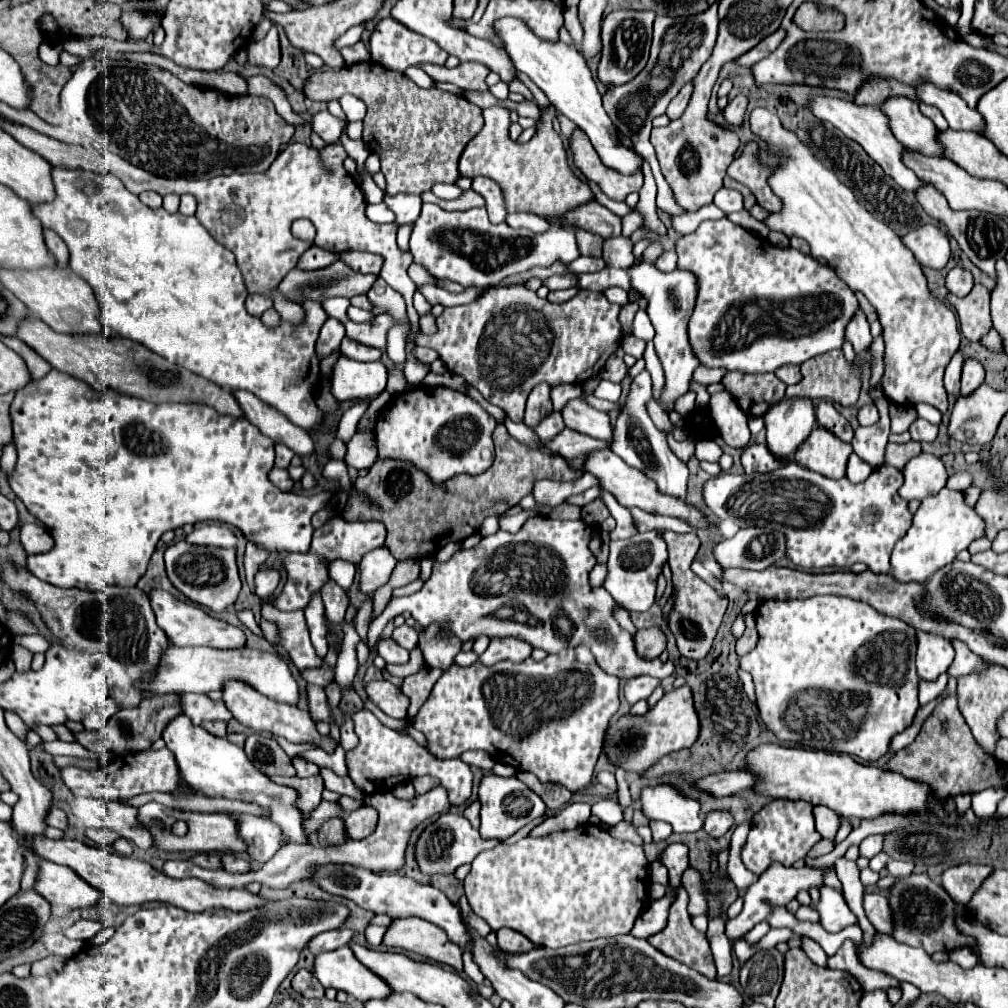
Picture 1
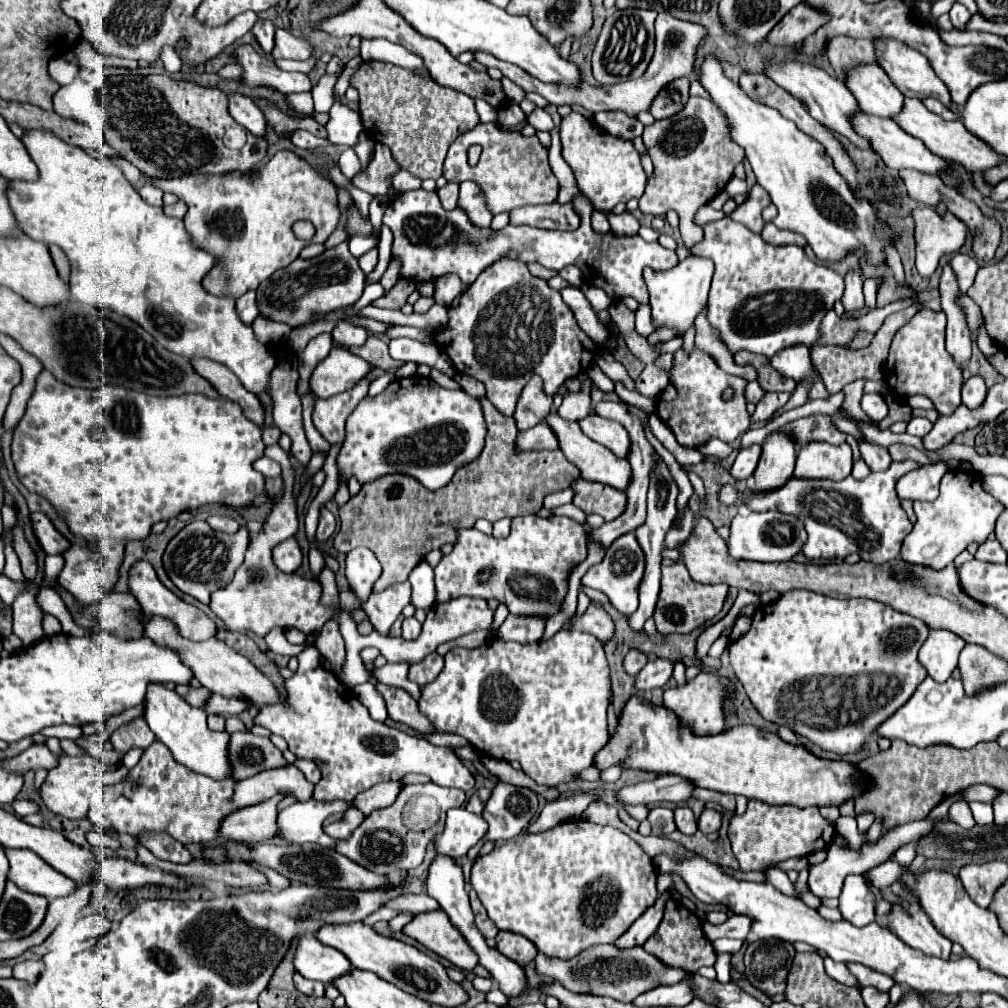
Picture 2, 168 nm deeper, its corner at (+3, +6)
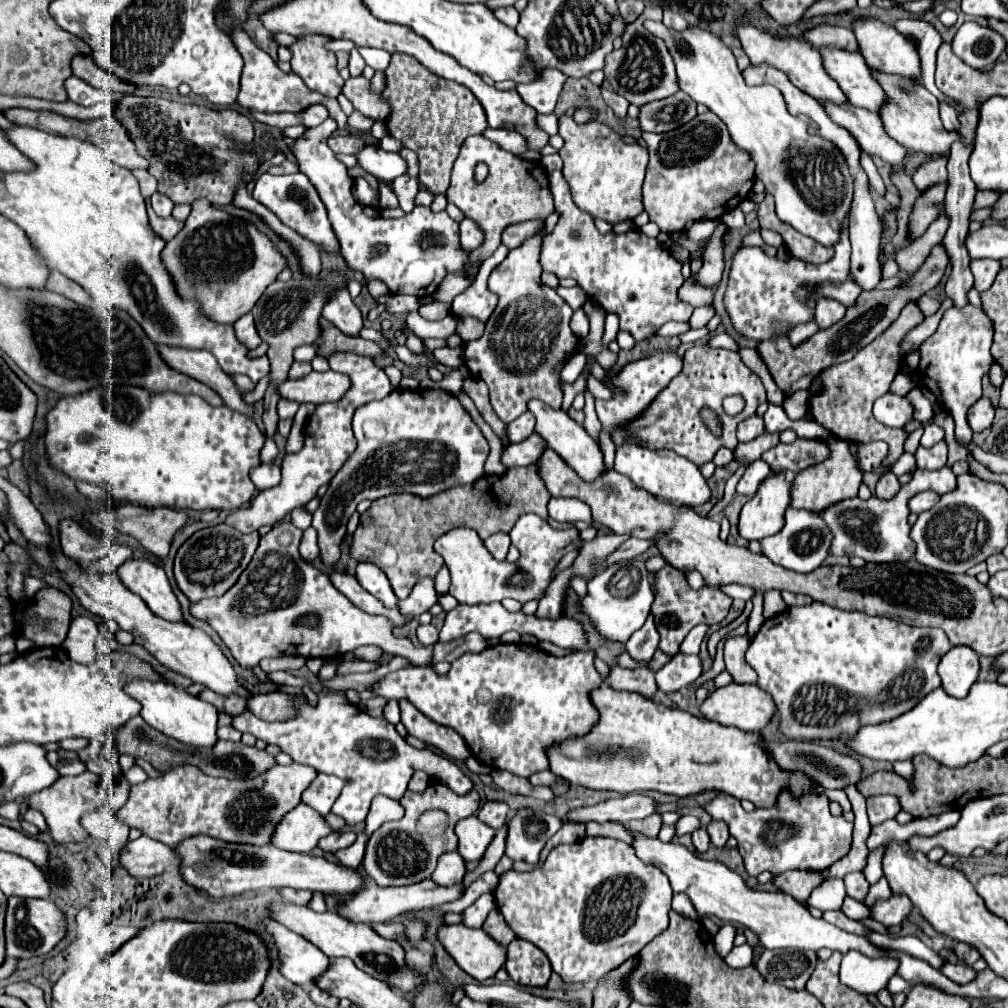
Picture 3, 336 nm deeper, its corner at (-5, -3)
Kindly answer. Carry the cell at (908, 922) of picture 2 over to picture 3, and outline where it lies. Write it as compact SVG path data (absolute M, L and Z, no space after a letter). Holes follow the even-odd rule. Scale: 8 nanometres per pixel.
M946 962L942 966L942 974L946 978L950 978L952 982L956 984L968 984L976 978L976 972L972 966L966 966L966 964L952 964L952 962Z

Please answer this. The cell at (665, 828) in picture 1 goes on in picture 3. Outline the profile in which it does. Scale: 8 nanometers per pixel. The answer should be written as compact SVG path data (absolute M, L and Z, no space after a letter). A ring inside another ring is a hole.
M682 816L680 822L676 824L676 834L682 836L682 834L692 834L694 830L700 828L700 820L696 816Z

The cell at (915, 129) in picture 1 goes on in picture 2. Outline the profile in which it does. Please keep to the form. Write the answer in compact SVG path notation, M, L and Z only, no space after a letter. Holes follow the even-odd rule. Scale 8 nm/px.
M878 65L850 69L846 85L850 85L864 113L894 119L904 107L904 95Z

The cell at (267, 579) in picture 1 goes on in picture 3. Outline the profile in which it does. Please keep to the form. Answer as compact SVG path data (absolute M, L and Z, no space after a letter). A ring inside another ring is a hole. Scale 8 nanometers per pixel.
M310 526L304 530L304 536L302 536L302 542L300 542L300 554L306 558L306 560L314 560L318 558L320 554L320 548L318 548L318 542L316 542L316 530Z

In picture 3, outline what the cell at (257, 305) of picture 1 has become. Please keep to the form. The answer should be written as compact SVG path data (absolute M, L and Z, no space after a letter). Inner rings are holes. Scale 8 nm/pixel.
M246 314L242 316L240 320L234 322L234 332L236 332L236 338L248 348L248 350L254 350L256 346L260 346L260 336L254 328L254 320L252 320L252 314Z

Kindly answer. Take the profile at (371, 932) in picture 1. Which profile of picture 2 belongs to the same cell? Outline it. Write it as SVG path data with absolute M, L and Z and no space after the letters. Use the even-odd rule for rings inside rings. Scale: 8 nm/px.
M407 912L405 914L400 914L389 921L389 928L392 933L402 930L402 928L412 920L414 913Z

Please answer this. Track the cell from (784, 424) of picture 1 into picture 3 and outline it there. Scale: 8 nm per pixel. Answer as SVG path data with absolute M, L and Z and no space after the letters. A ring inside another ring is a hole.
M770 476L740 512L738 532L748 542L762 540L784 526L784 510L790 506L790 482L784 476Z

